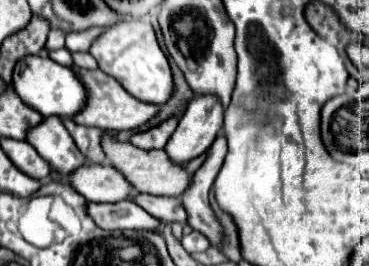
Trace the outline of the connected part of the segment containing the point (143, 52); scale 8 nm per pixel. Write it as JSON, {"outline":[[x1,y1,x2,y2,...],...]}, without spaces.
{"outline":[[124,21,108,27,90,47,100,69,112,75,136,99,162,105,174,95,174,77,166,53,160,49,154,27,146,21]]}

